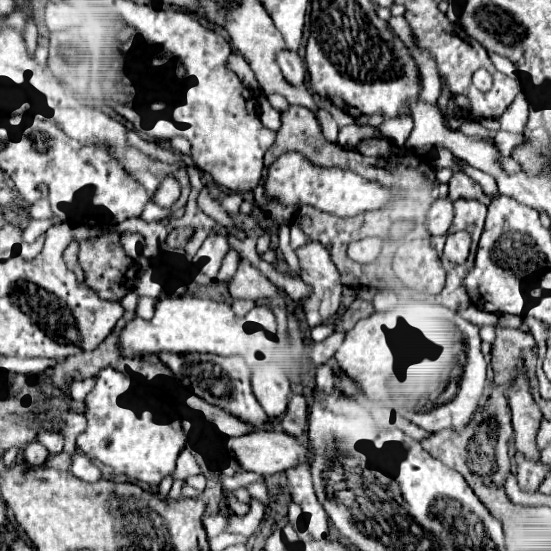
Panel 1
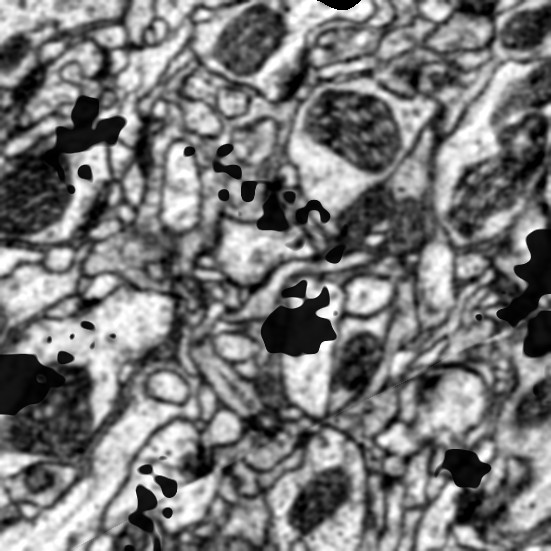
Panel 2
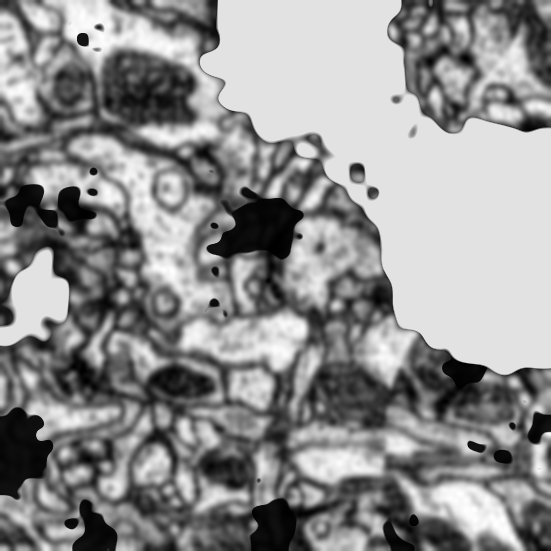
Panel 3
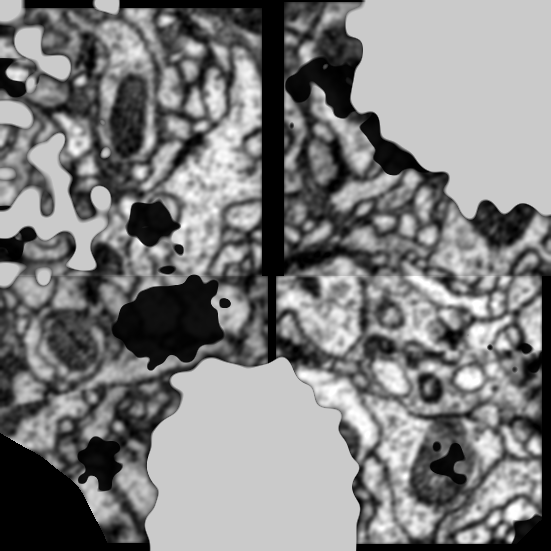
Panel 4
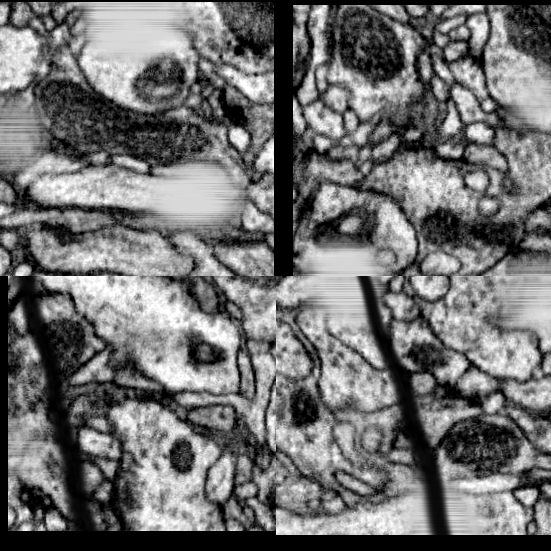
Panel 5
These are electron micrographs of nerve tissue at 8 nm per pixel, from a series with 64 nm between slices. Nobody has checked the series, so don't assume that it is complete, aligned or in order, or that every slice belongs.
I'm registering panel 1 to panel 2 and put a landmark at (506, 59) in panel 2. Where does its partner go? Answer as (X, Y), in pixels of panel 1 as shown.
(507, 516)

